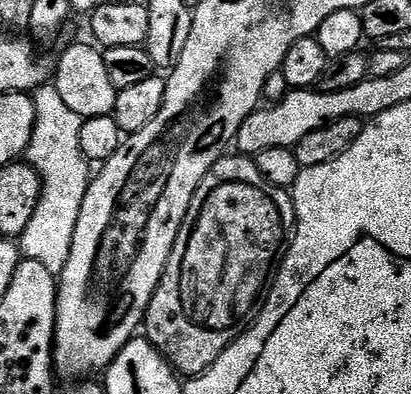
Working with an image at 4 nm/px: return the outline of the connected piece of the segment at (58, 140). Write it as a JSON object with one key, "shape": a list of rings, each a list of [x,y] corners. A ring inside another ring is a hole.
{"shape":[[[45,82],[35,89],[36,121],[34,122],[34,134],[30,138],[30,146],[26,153],[27,163],[36,169],[40,176],[40,197],[38,206],[34,210],[34,218],[30,218],[30,226],[18,238],[20,255],[25,260],[42,262],[50,274],[59,277],[62,270],[66,270],[66,262],[70,262],[70,246],[74,246],[74,226],[78,226],[78,214],[82,214],[82,202],[86,198],[86,190],[90,183],[90,162],[82,154],[80,135],[85,117],[74,114],[70,106],[58,94],[55,83]]]}

